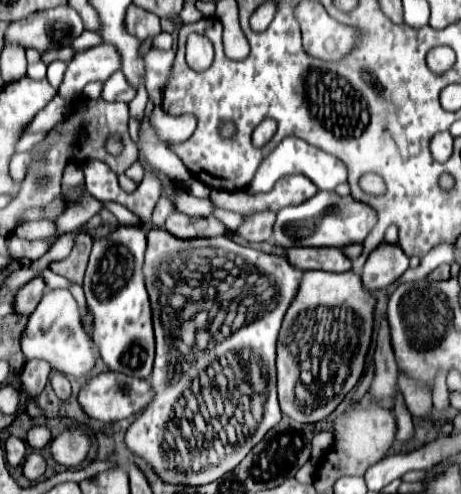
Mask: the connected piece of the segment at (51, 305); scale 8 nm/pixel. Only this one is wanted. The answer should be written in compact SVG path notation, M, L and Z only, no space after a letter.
M53 289L47 291L37 305L37 309L29 315L29 321L21 335L21 353L25 361L29 359L43 359L51 365L51 369L61 371L71 377L85 379L89 377L93 365L95 365L95 343L87 329L81 323L79 307L73 299L73 295L67 289Z

